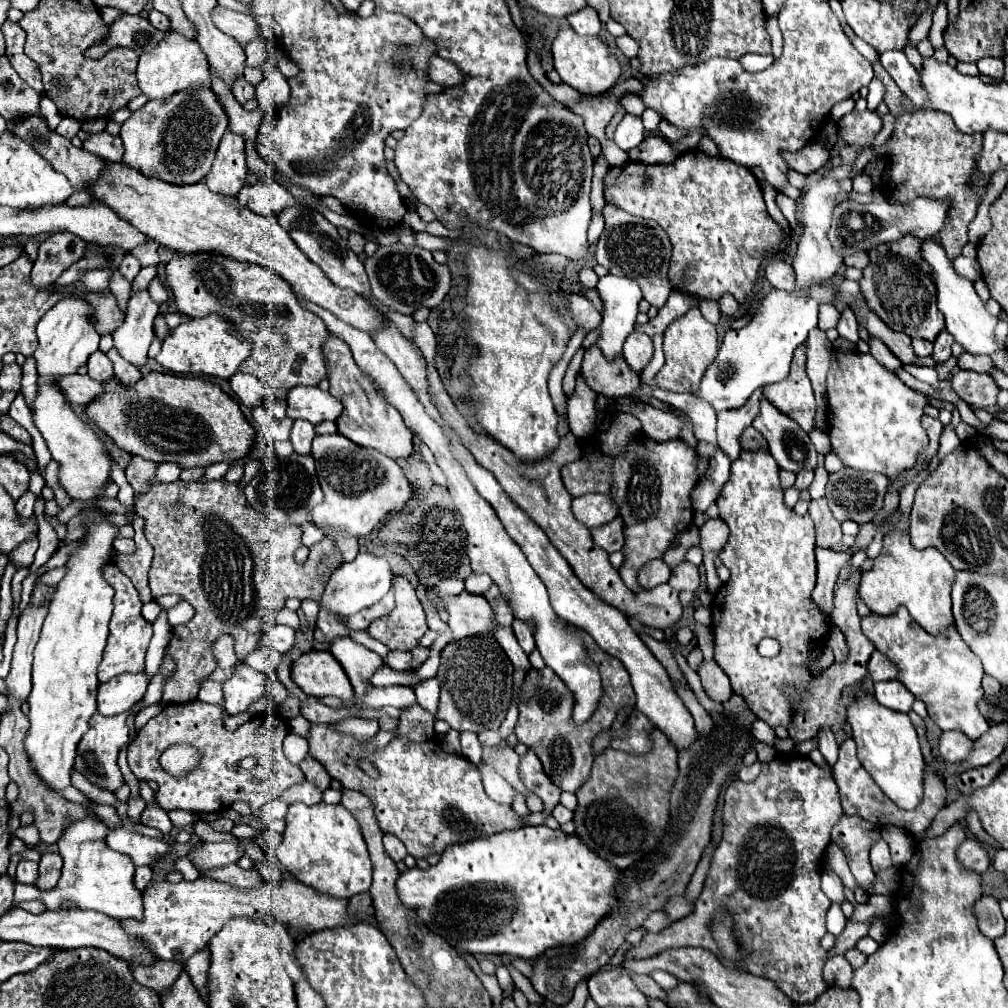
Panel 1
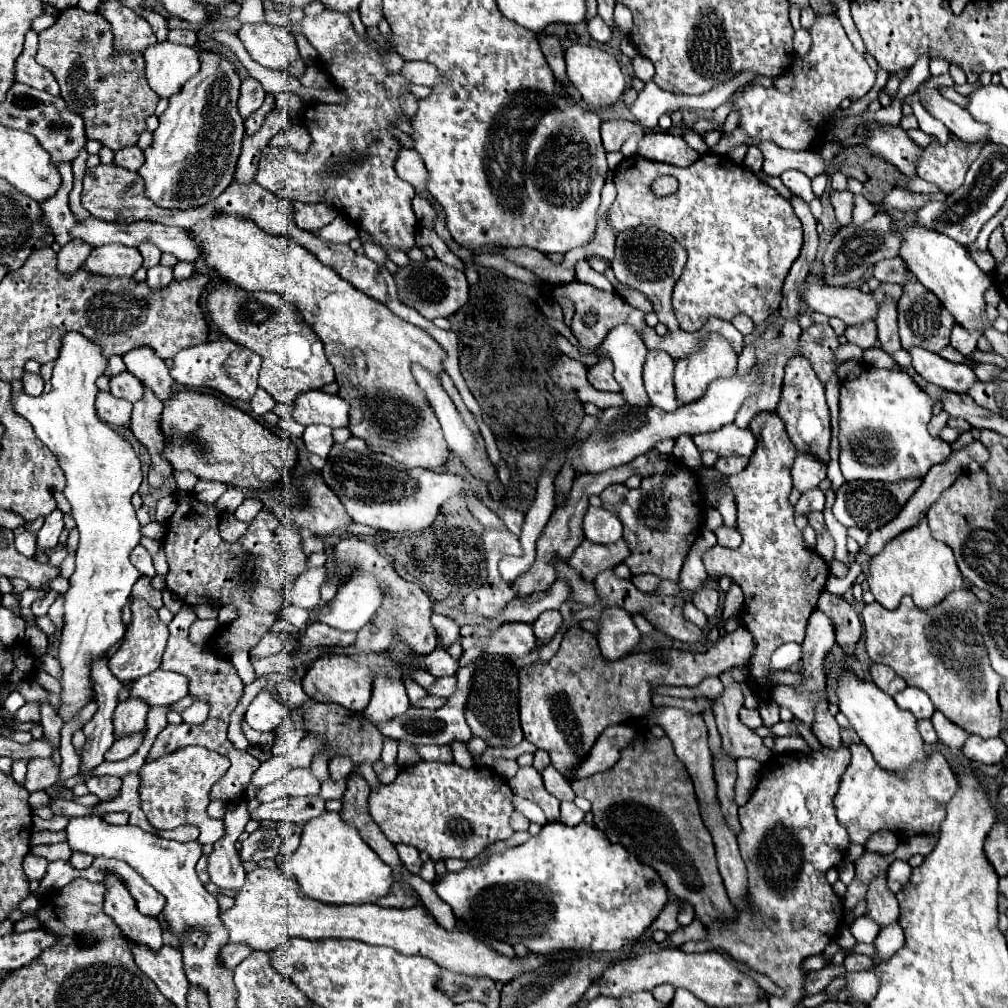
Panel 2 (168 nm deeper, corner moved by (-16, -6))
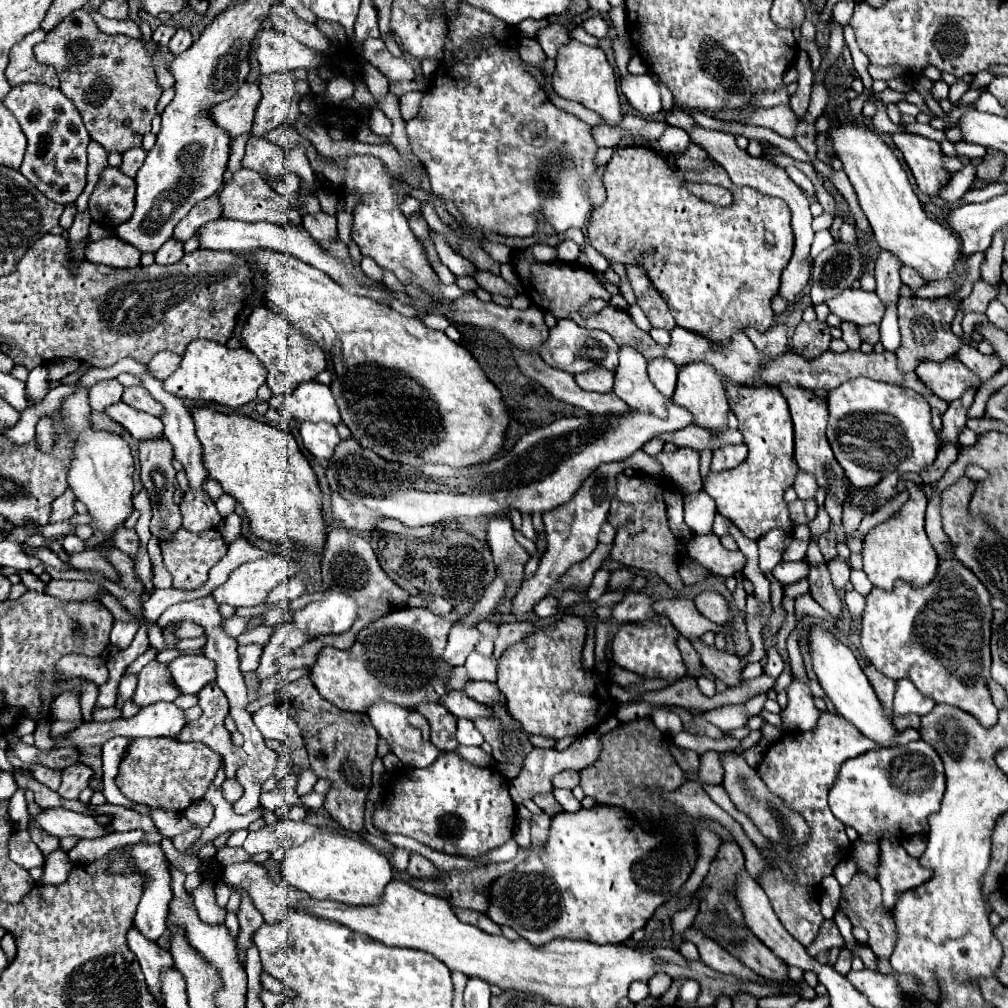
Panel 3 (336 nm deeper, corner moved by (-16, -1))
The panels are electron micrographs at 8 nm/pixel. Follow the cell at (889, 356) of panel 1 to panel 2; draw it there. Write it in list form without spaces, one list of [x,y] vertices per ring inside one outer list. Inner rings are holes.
[[[884,299],[880,303],[876,325],[878,325],[878,339],[886,353],[892,355],[894,351],[902,349],[898,339],[898,303],[894,299]]]

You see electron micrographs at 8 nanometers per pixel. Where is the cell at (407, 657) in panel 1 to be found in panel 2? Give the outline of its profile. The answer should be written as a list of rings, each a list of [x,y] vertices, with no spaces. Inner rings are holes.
[[[434,649],[426,659],[424,659],[428,671],[434,677],[444,677],[444,675],[456,675],[456,671],[460,669],[460,659],[452,657],[448,651],[444,649]]]

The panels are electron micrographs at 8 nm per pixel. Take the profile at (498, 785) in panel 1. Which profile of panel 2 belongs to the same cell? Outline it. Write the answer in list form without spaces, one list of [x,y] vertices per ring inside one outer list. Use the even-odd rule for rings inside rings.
[[[514,795],[512,803],[514,803],[514,809],[520,811],[520,813],[524,813],[532,823],[538,823],[538,825],[546,825],[548,823],[548,819],[544,817],[542,809],[536,803],[532,803],[532,801],[524,799],[524,797],[518,797],[518,795]]]

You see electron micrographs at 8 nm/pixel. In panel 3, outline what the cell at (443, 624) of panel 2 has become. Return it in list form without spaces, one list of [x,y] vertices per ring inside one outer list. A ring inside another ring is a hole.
[[[428,608],[396,610],[364,628],[352,648],[322,648],[310,668],[310,680],[322,698],[352,712],[366,712],[378,698],[390,700],[408,710],[414,710],[418,702],[438,702],[446,692],[444,682],[452,670],[442,660],[450,630],[452,622],[444,616],[432,614]]]

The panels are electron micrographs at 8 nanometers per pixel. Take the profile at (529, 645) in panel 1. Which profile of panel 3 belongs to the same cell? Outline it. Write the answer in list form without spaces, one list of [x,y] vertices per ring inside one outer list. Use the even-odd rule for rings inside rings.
[[[546,596],[544,600],[540,600],[538,604],[536,604],[536,616],[540,616],[540,618],[546,618],[546,616],[554,616],[556,612],[558,612],[558,600],[556,598],[552,598],[552,596]]]

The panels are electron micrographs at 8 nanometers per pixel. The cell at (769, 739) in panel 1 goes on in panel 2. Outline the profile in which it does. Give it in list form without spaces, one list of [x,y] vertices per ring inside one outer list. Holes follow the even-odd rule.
[[[734,683],[732,687],[724,689],[724,693],[716,699],[716,705],[712,707],[718,731],[722,735],[722,749],[732,759],[752,757],[756,761],[766,761],[770,757],[770,749],[764,747],[762,739],[738,719],[742,705],[744,697],[740,685]]]

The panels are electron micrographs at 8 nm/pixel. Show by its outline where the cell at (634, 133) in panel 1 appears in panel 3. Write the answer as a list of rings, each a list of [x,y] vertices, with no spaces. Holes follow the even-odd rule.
[[[626,76],[620,80],[622,82],[622,94],[626,96],[628,104],[642,114],[644,118],[650,118],[654,114],[658,114],[662,110],[662,102],[660,102],[660,92],[658,92],[658,84],[648,76]]]

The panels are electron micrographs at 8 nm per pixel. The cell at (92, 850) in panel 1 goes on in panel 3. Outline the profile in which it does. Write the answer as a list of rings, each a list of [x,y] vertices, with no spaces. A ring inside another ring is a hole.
[[[130,926],[130,930],[128,930],[128,946],[136,954],[140,966],[142,966],[142,972],[146,976],[150,992],[162,1004],[162,998],[160,998],[160,970],[166,968],[166,966],[172,966],[170,952],[160,948],[154,940],[148,940],[148,938],[140,936],[140,930],[136,926]]]

